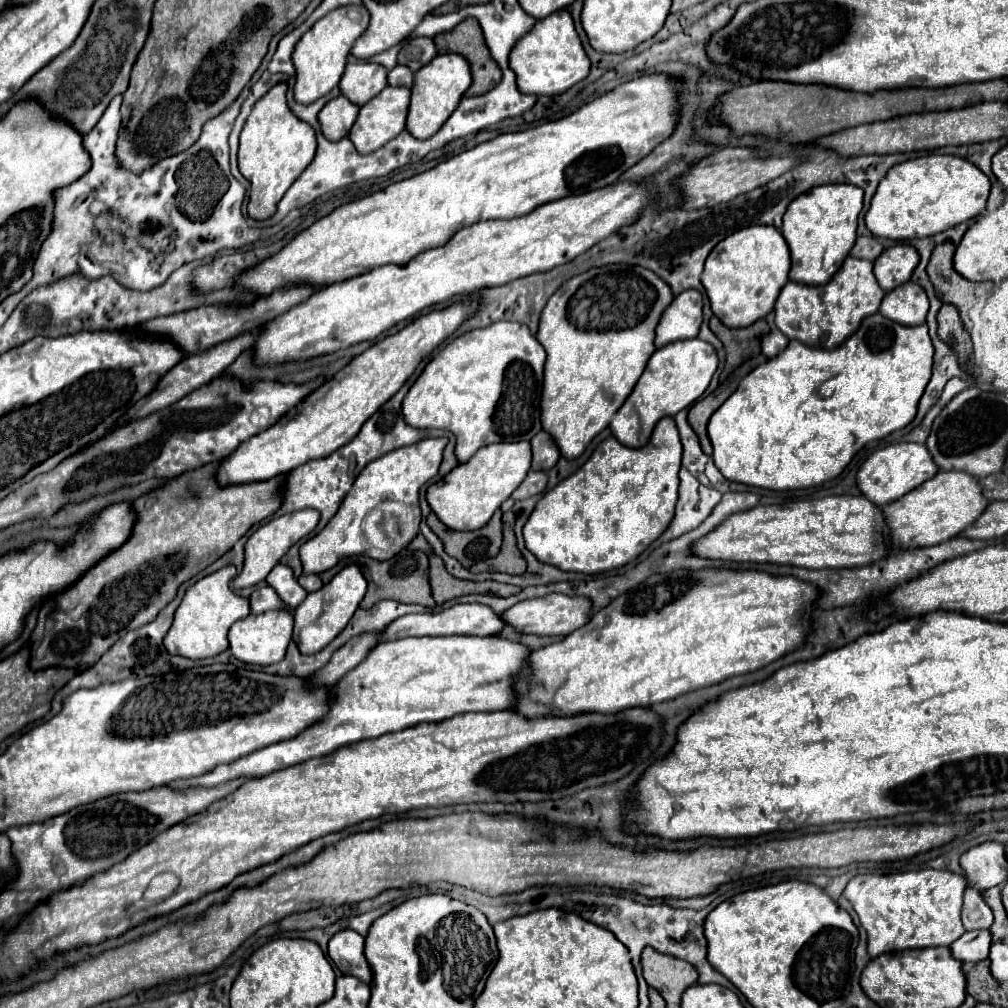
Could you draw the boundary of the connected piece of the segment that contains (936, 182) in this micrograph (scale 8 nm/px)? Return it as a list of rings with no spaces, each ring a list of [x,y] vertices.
[[[947,154],[919,156],[893,166],[879,182],[865,224],[873,236],[891,240],[935,236],[979,216],[985,210],[989,188],[989,178],[965,158]]]

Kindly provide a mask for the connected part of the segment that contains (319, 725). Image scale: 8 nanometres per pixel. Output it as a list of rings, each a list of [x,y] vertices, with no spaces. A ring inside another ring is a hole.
[[[453,636],[453,638],[401,638],[393,642],[379,642],[375,648],[369,650],[369,654],[359,662],[349,674],[345,674],[335,686],[331,686],[333,698],[329,698],[329,712],[317,720],[313,726],[305,728],[301,734],[295,738],[289,738],[289,742],[275,742],[271,746],[265,746],[261,750],[255,750],[253,754],[247,754],[243,758],[237,758],[235,762],[215,766],[211,772],[197,776],[197,778],[187,778],[187,780],[177,780],[169,782],[167,788],[175,792],[185,792],[187,788],[215,788],[219,784],[237,780],[237,778],[263,778],[271,772],[301,764],[311,758],[321,758],[337,748],[343,748],[347,744],[359,742],[359,740],[369,740],[369,738],[379,738],[389,732],[399,732],[411,726],[417,726],[421,722],[441,722],[447,718],[453,718],[457,714],[467,714],[467,712],[497,712],[497,710],[507,710],[513,706],[515,694],[513,694],[513,676],[527,664],[529,650],[523,644],[509,642],[497,636],[481,638],[481,636]]]

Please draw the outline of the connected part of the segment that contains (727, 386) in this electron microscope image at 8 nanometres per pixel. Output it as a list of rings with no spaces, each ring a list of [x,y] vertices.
[[[731,376],[731,378],[729,378],[727,382],[723,382],[713,394],[709,394],[709,396],[697,400],[697,402],[689,408],[689,412],[687,412],[687,420],[689,420],[691,428],[695,430],[695,434],[699,436],[701,448],[703,448],[703,452],[705,452],[707,456],[711,456],[711,452],[713,452],[713,450],[711,450],[711,442],[709,442],[709,438],[707,438],[707,422],[709,422],[711,414],[725,402],[725,398],[735,390],[735,384],[737,384],[737,380]]]

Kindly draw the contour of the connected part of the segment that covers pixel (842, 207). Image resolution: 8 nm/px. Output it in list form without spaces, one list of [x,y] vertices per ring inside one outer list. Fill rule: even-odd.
[[[825,184],[797,196],[783,216],[783,236],[791,250],[789,280],[821,286],[833,278],[857,238],[857,218],[863,208],[863,190],[853,184]]]

